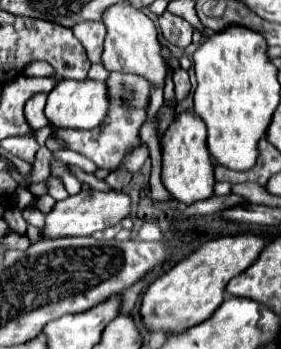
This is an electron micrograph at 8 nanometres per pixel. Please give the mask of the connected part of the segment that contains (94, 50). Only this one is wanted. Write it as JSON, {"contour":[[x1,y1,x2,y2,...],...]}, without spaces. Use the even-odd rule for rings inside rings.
{"contour":[[81,22,71,28,73,34,79,38,79,42,85,46,91,62,101,62,103,54,103,38,105,38,105,26,103,22]]}

